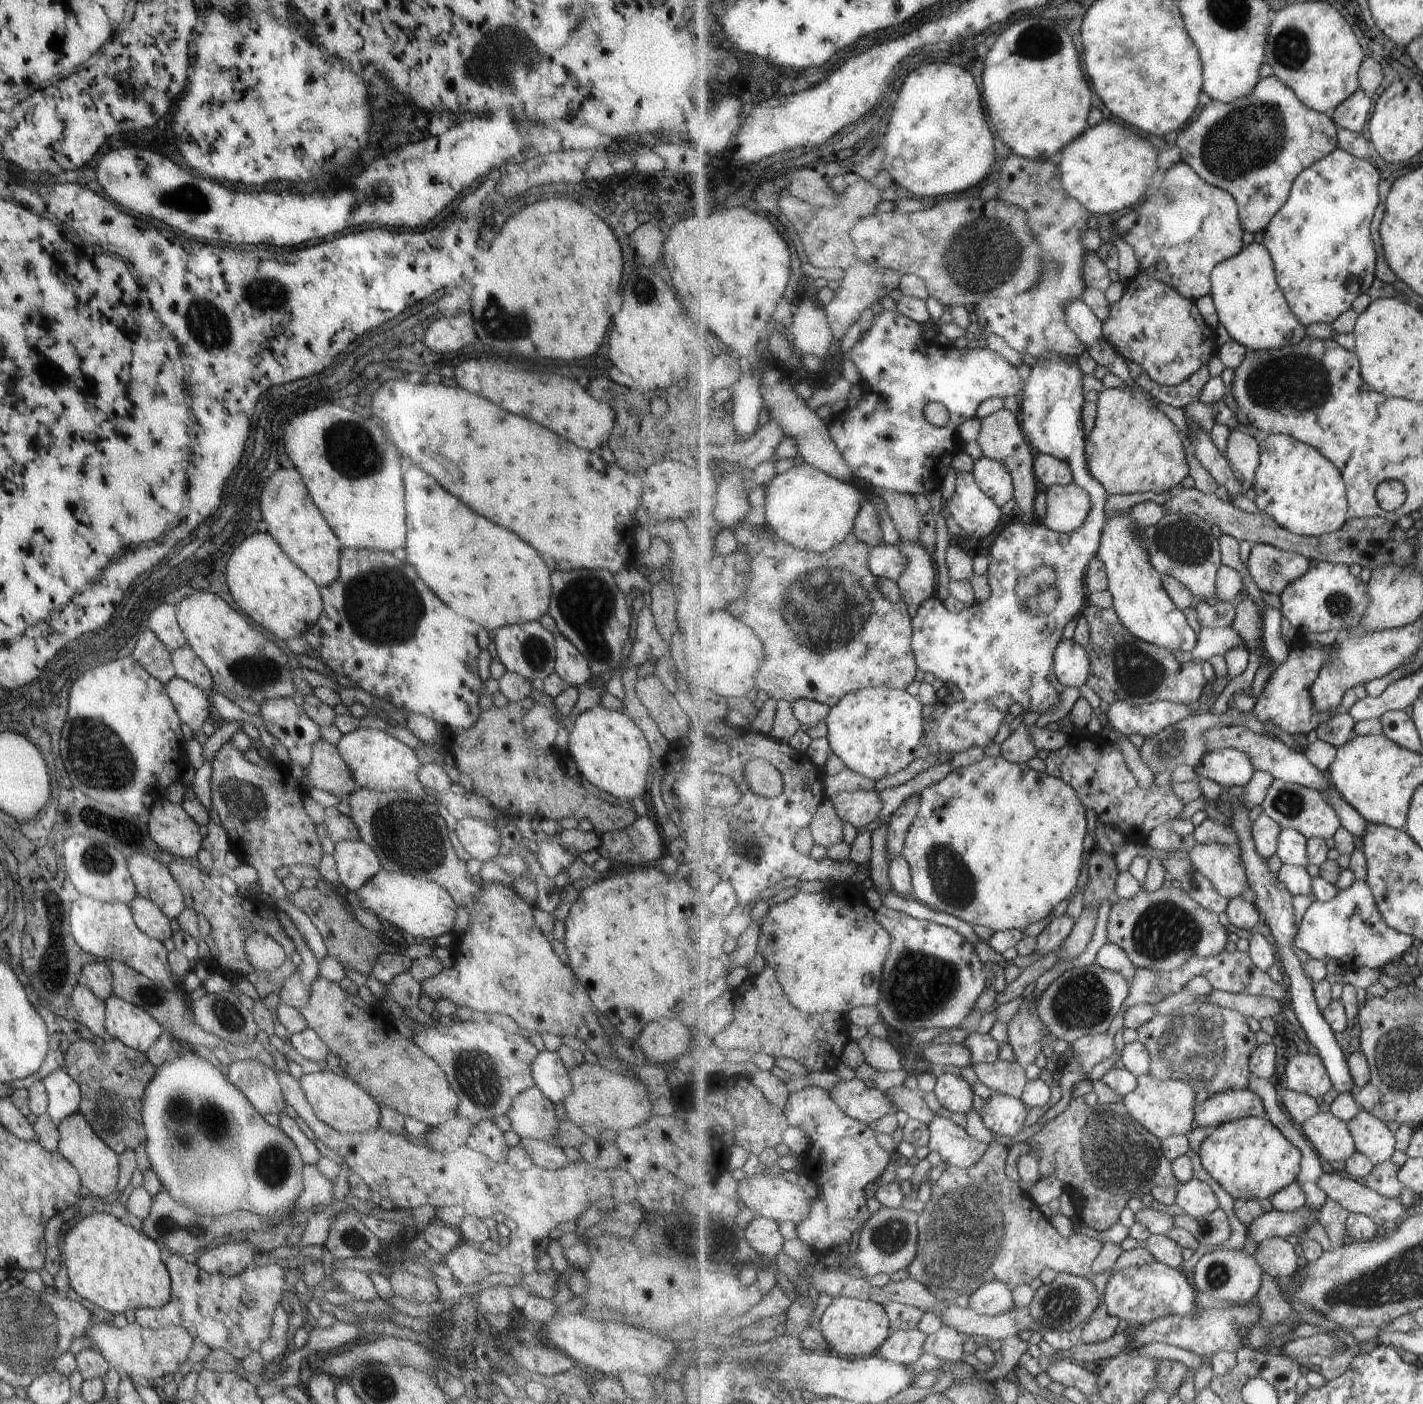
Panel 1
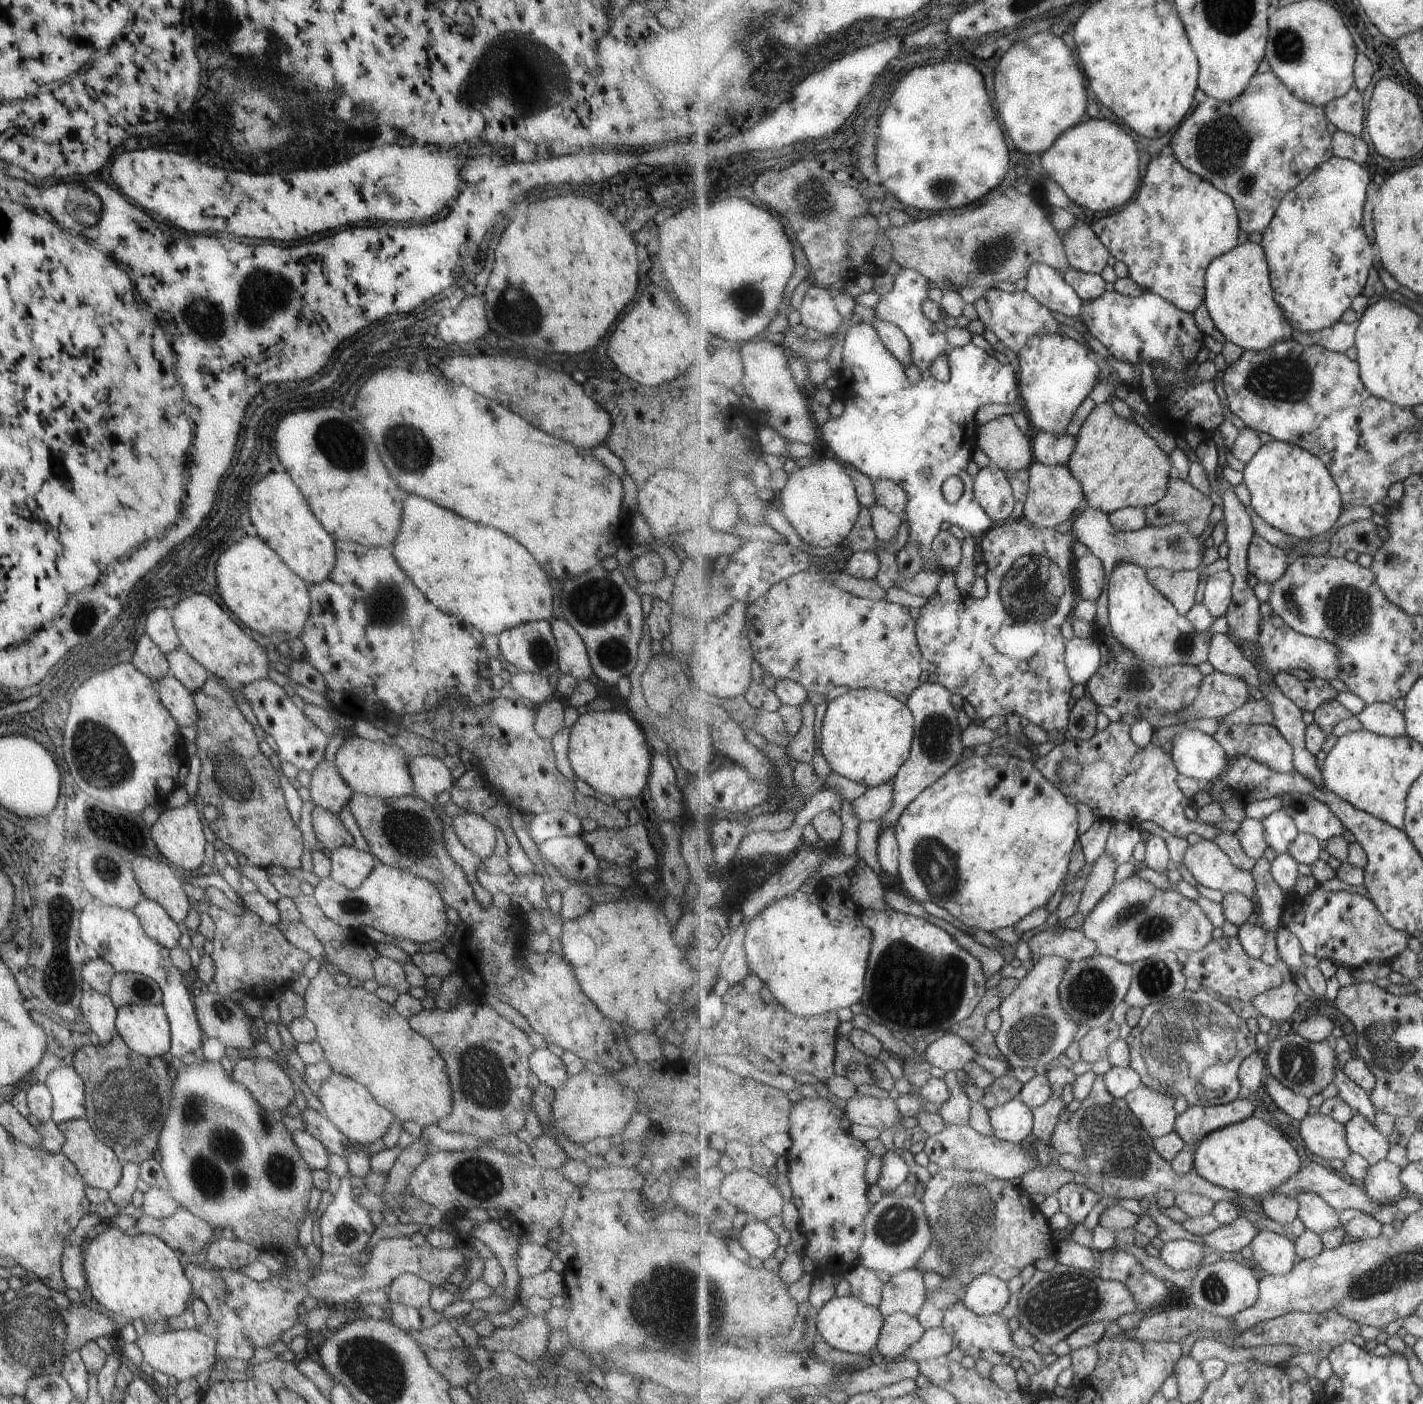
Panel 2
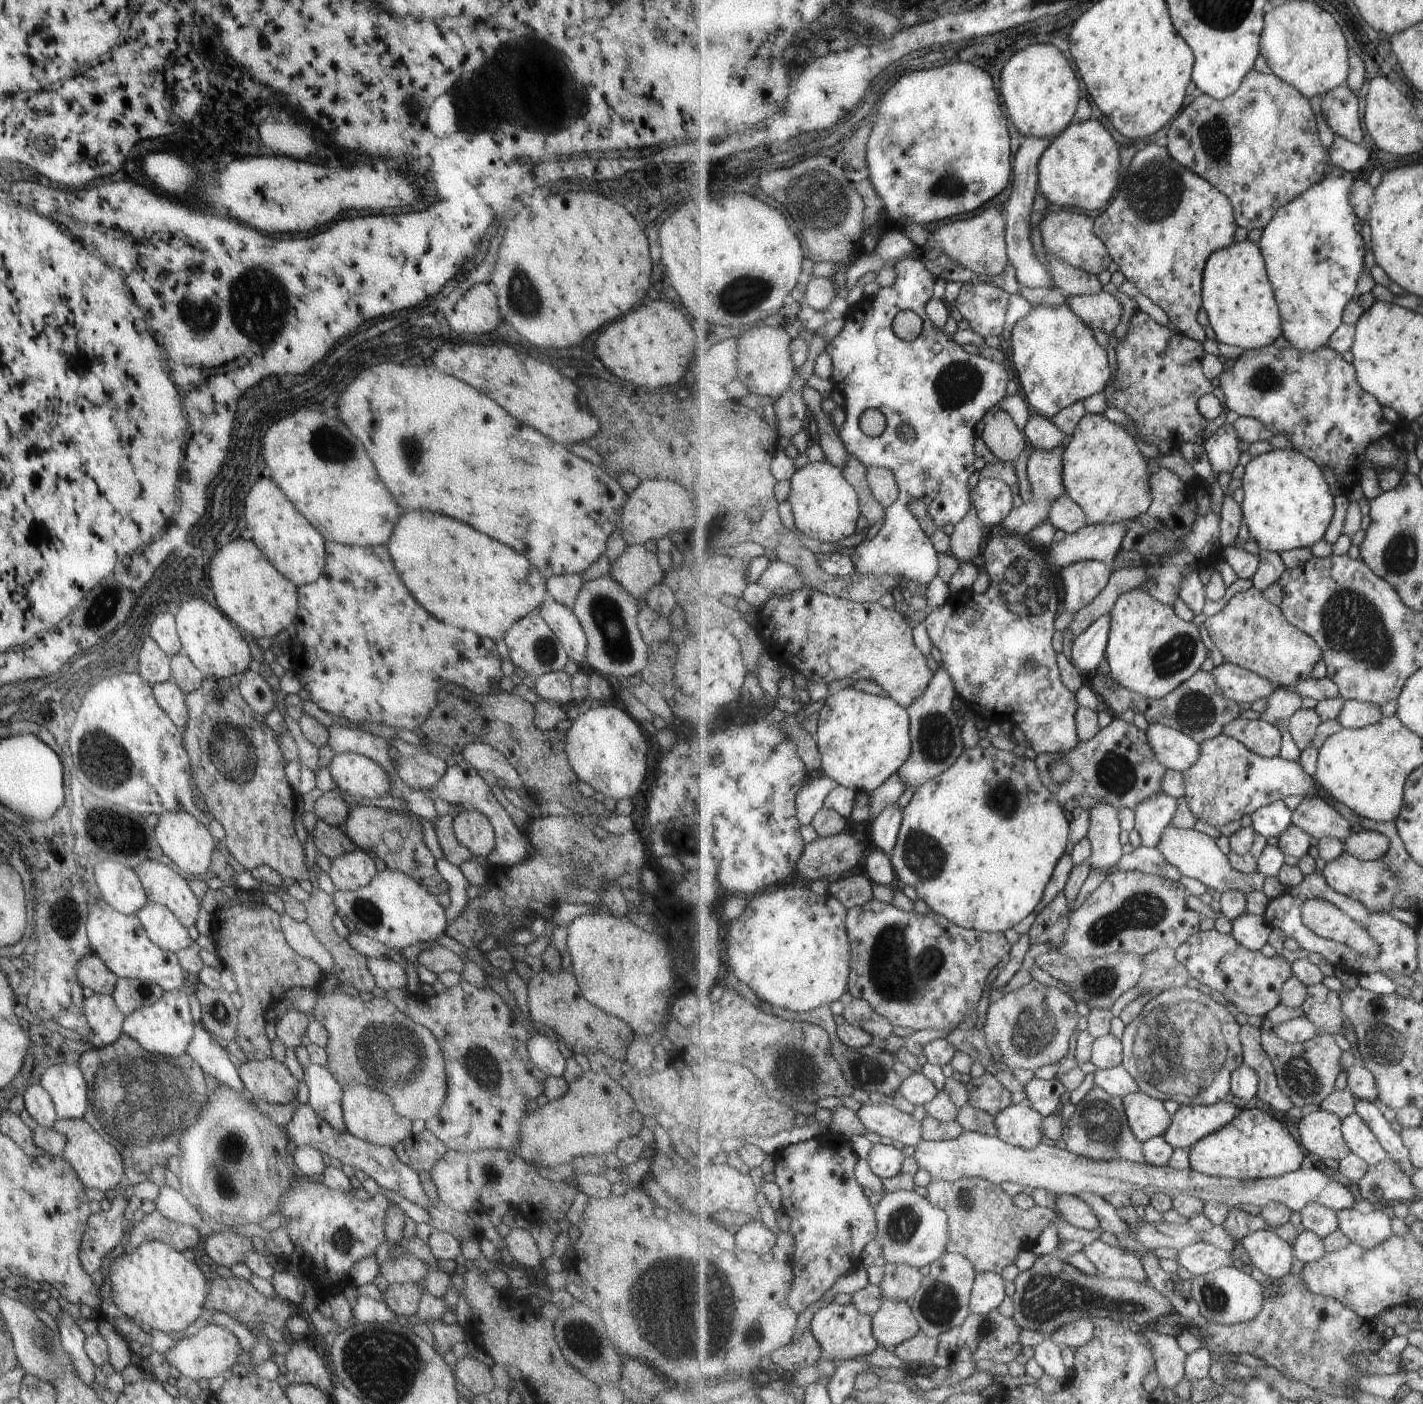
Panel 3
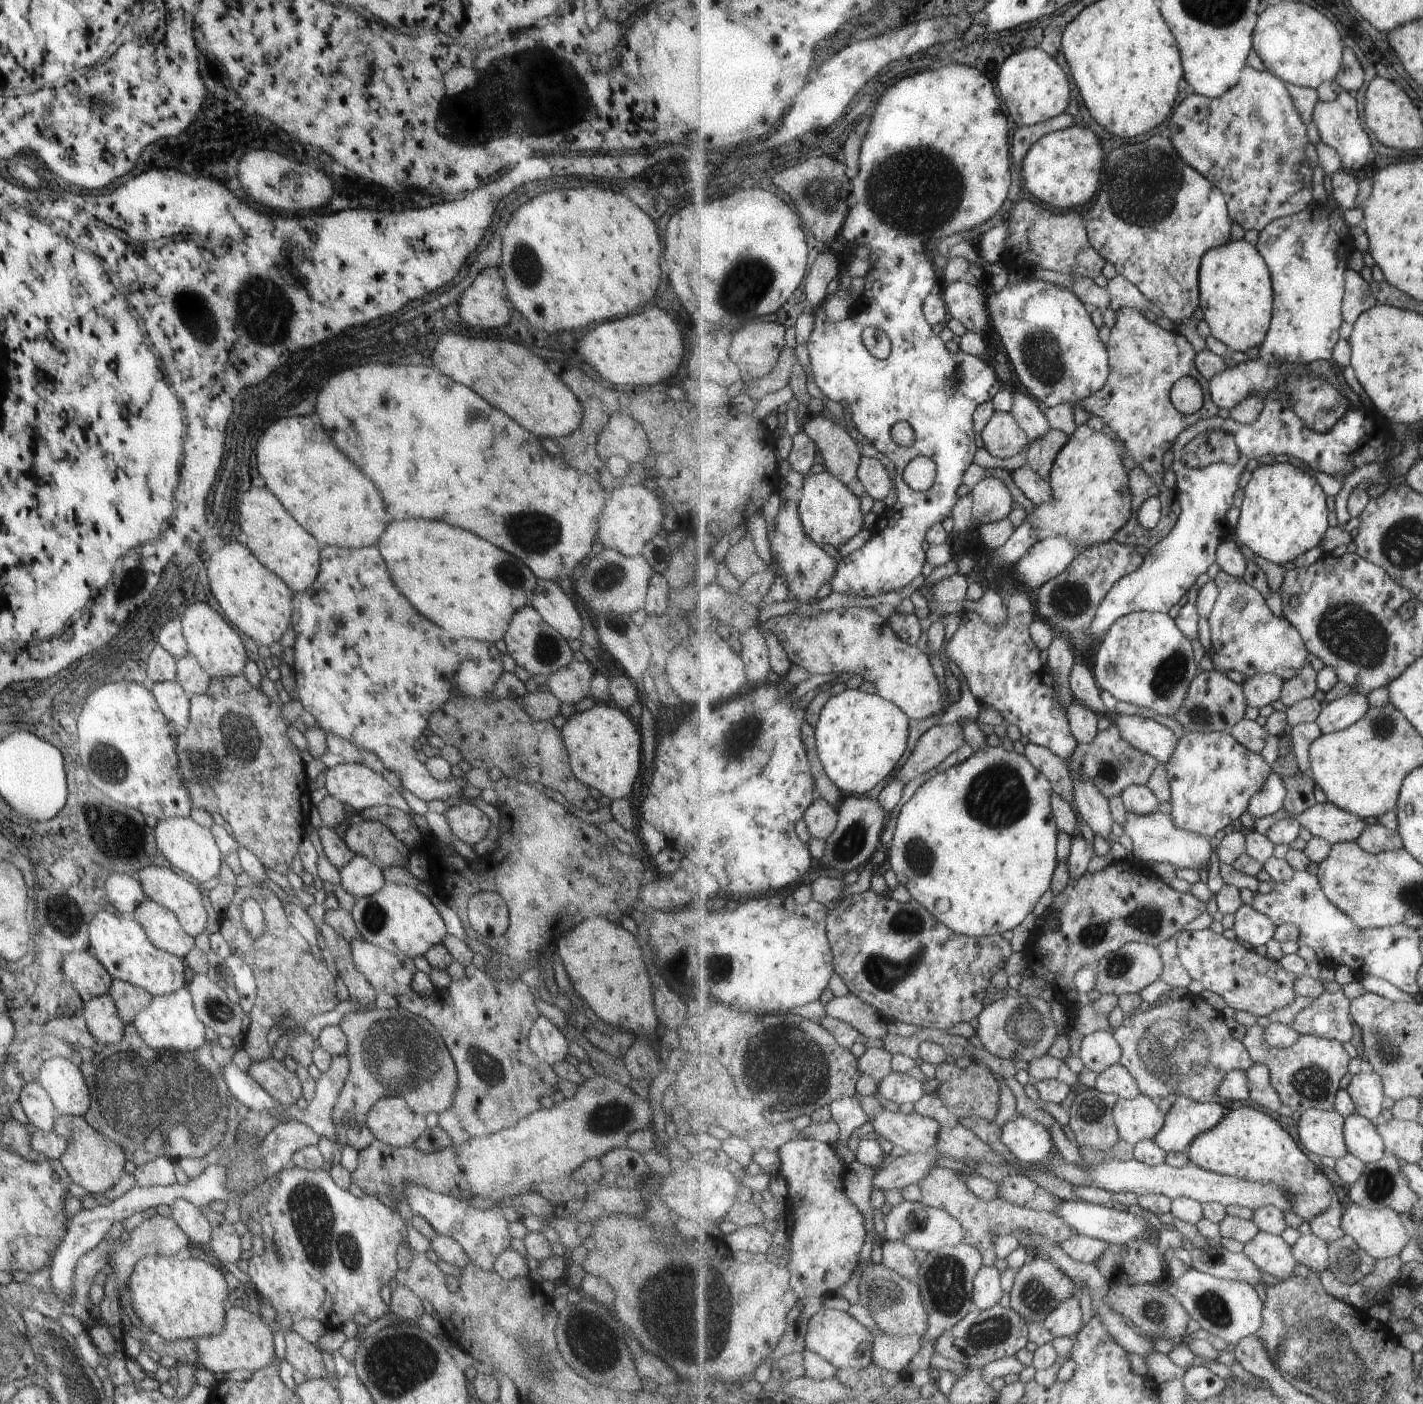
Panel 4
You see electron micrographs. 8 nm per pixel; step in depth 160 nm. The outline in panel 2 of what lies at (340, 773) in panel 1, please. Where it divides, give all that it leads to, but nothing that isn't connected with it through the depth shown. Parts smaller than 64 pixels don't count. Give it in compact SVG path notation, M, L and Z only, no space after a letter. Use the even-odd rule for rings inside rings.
M319 761L311 770L309 797L315 807L321 807L334 815L345 808L351 789L346 786L331 763Z

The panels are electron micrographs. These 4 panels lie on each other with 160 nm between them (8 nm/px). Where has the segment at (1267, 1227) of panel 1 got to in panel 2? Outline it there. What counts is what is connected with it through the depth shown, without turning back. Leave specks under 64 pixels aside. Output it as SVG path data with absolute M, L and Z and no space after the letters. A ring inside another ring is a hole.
M1240 1217L1230 1225L1223 1225L1218 1231L1200 1236L1200 1240L1210 1249L1215 1248L1220 1252L1237 1252L1245 1246L1249 1247L1259 1231L1250 1219Z

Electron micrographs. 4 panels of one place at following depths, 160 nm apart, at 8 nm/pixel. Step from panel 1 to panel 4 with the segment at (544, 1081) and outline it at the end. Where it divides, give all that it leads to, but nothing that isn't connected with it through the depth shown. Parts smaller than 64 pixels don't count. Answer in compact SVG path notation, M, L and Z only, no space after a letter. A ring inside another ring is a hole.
M539 1016L527 1031L527 1048L541 1062L555 1064L567 1056L569 1041L545 1017Z

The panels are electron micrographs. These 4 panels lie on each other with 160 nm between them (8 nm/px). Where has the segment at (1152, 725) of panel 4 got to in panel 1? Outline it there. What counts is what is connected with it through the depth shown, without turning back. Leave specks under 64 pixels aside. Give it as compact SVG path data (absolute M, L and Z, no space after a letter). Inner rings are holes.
M1224 748L1204 753L1193 770L1197 778L1209 779L1231 788L1245 786L1253 778L1256 767L1244 751Z

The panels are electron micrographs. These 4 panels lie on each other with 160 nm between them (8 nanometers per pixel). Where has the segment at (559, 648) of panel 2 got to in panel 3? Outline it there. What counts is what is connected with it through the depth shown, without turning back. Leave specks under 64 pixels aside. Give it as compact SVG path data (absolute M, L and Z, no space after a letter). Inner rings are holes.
M545 597L537 608L537 614L562 644L567 658L580 664L584 660L586 638L573 611L551 597Z

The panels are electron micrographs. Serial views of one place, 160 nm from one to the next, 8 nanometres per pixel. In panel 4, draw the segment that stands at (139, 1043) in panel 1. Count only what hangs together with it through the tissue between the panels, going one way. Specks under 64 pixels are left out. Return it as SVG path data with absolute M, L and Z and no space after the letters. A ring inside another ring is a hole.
M186 985L169 994L152 997L149 1004L135 1015L131 1024L145 1046L155 1050L192 1051L205 1041L205 1025L196 1016Z

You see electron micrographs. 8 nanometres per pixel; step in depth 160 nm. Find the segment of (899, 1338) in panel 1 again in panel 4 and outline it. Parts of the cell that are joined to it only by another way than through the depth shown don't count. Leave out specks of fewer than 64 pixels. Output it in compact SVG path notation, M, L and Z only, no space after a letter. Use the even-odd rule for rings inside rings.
M869 1261L862 1266L860 1276L859 1305L863 1305L877 1321L882 1334L925 1336L930 1325L930 1316L925 1308L920 1286L891 1270L885 1263Z

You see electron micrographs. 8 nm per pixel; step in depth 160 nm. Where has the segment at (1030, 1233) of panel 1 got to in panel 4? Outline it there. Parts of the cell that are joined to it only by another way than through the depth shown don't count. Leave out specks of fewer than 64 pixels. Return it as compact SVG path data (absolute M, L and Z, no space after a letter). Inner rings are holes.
M945 1167L929 1170L921 1180L917 1180L917 1187L920 1190L921 1198L919 1203L929 1205L930 1207L939 1207L958 1218L968 1236L965 1242L971 1246L976 1246L984 1256L985 1265L995 1264L997 1254L991 1240L991 1234L1010 1234L1019 1229L1031 1229L1033 1232L1046 1236L1049 1240L1061 1244L1063 1241L1070 1239L1073 1235L1079 1235L1073 1230L1064 1219L1049 1211L1035 1210L1029 1207L1020 1207L1013 1203L1007 1202L1001 1197L993 1200L983 1200L979 1198L969 1187L964 1179L953 1170Z

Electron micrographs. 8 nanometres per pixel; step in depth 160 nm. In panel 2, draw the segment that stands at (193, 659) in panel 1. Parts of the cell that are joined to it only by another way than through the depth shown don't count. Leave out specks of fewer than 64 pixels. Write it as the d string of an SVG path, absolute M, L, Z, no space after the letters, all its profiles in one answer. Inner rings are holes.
M177 648L166 654L168 675L176 678L190 693L196 691L212 676L200 664L197 664L181 648Z

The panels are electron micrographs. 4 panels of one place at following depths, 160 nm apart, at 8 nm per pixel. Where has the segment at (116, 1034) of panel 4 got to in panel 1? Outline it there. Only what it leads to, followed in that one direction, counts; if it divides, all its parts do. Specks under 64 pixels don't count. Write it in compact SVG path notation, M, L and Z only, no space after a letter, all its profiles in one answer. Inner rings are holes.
M77 982L71 991L70 1004L77 1012L77 1022L87 1027L95 1036L108 1038L104 1021L104 1004L86 987Z

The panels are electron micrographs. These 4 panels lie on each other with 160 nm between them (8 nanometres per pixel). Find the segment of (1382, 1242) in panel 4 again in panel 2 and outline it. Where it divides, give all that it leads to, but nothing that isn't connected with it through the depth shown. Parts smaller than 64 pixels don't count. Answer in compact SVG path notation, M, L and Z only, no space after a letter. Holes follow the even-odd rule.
M1345 1209L1340 1212L1341 1228L1352 1240L1374 1239L1383 1234L1383 1223L1373 1215L1357 1209Z

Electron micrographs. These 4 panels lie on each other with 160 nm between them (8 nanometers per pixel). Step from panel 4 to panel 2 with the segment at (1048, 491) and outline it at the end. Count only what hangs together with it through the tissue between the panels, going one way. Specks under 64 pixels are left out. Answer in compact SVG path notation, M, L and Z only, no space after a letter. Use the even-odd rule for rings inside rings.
M1077 508L1072 522L1072 533L1076 535L1089 550L1104 562L1107 576L1121 563L1135 563L1148 570L1151 567L1168 568L1169 570L1190 571L1200 568L1203 562L1203 544L1183 523L1174 522L1166 527L1145 527L1138 531L1117 530L1110 521L1109 515L1093 508Z

